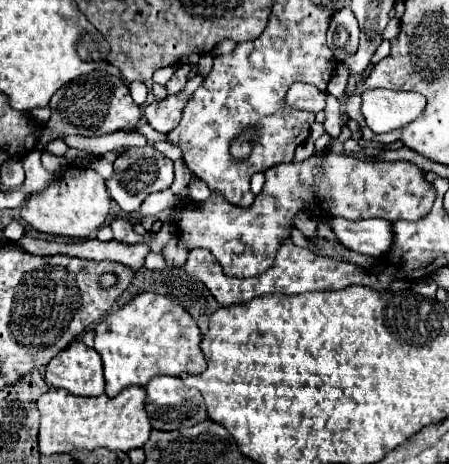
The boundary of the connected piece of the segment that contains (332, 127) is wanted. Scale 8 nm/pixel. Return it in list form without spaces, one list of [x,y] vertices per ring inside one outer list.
[[[327,97],[327,107],[325,107],[325,131],[331,137],[337,137],[341,133],[341,127],[345,125],[345,121],[341,119],[341,105],[335,97]]]

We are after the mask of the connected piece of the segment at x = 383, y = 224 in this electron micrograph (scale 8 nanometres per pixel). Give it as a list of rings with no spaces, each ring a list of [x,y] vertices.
[[[327,217],[335,239],[361,255],[381,257],[389,251],[389,243],[393,243],[391,223],[385,219],[357,219],[349,221],[343,217]]]

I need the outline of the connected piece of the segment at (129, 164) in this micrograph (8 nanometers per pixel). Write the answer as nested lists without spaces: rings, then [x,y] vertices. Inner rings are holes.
[[[147,145],[147,147],[131,147],[125,153],[121,153],[115,161],[113,161],[113,177],[105,181],[107,191],[111,195],[111,199],[121,207],[123,213],[133,215],[139,213],[141,203],[145,201],[147,195],[161,191],[161,189],[169,189],[173,183],[173,161],[167,159],[163,153],[159,153],[155,147]]]

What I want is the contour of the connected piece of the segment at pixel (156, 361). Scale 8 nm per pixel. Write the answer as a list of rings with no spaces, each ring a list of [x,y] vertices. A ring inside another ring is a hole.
[[[139,293],[135,295],[125,307],[119,311],[103,317],[99,325],[95,327],[95,351],[103,359],[105,369],[105,393],[109,397],[115,397],[121,389],[129,385],[145,385],[157,375],[173,375],[179,377],[181,373],[197,375],[207,369],[207,361],[201,355],[201,331],[193,317],[177,303],[173,303],[169,297],[157,295],[157,293]]]

